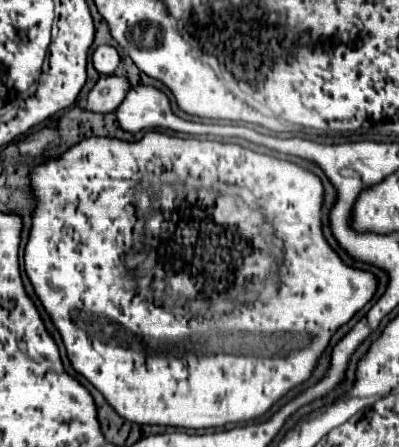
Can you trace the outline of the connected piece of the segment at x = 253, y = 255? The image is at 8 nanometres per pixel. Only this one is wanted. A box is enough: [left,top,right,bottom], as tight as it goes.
[25,130,377,429]

